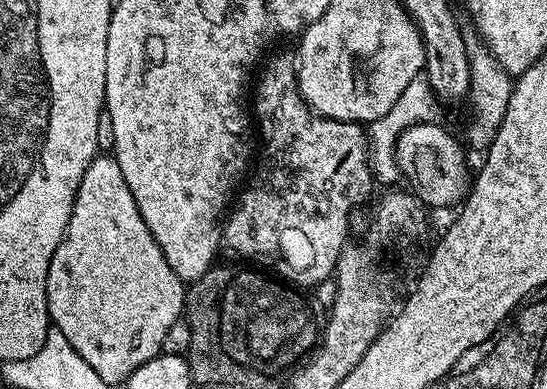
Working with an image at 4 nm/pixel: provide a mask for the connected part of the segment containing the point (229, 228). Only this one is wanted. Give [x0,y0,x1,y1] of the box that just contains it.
[221,54,373,288]

